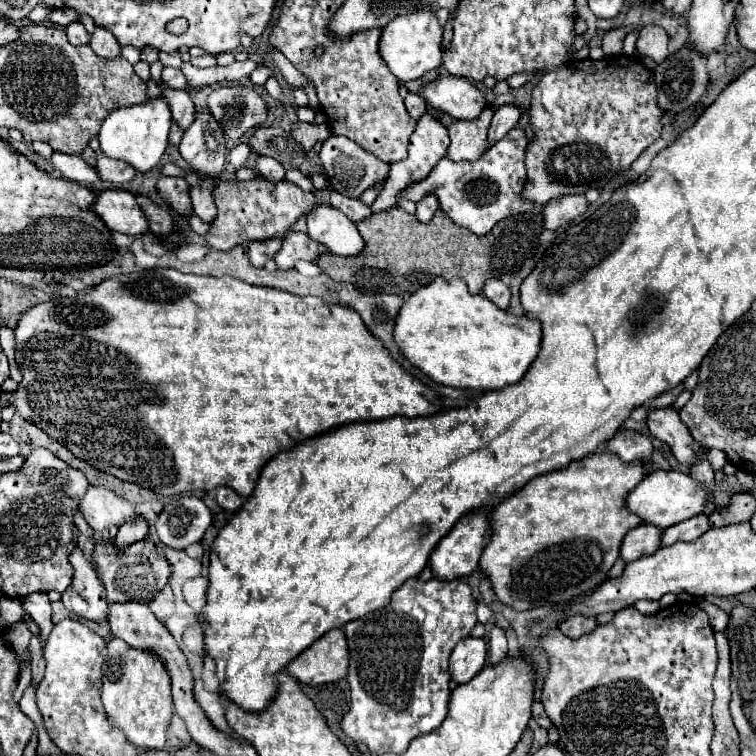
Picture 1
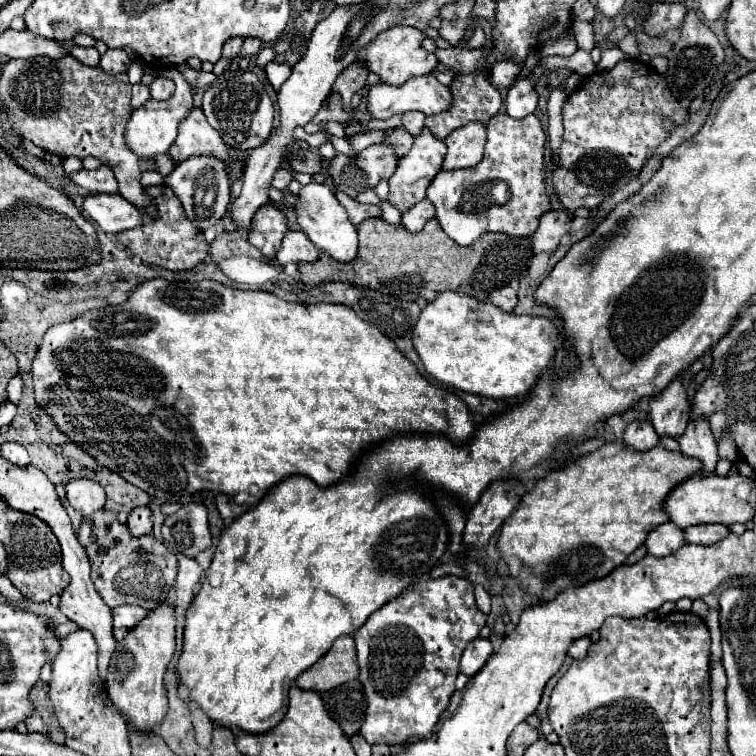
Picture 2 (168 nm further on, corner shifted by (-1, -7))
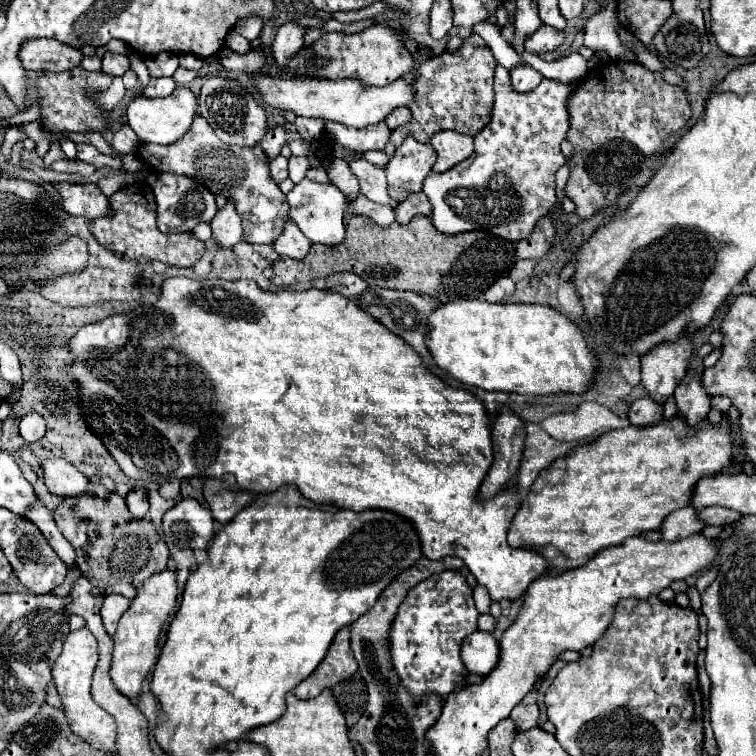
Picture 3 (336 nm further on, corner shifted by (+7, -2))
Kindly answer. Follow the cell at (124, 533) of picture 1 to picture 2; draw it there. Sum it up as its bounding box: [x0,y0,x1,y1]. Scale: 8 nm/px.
[128,505,154,537]

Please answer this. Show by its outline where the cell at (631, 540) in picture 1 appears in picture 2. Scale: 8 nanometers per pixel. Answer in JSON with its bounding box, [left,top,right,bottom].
[644,523,686,557]

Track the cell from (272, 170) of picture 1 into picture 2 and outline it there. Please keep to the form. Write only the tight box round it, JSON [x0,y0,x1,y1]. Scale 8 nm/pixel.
[272,169,292,189]

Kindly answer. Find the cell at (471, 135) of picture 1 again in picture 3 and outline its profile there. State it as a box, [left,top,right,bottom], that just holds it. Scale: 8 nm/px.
[430,130,474,172]

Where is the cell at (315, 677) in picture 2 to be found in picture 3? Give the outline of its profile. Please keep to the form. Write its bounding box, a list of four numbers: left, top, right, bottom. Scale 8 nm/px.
[294,628,358,700]

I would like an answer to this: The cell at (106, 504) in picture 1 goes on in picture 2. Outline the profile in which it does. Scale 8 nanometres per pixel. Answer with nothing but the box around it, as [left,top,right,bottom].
[66,479,106,517]

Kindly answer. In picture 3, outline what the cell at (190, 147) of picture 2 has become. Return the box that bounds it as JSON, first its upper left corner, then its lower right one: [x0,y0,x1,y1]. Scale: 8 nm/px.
[136,116,288,244]

